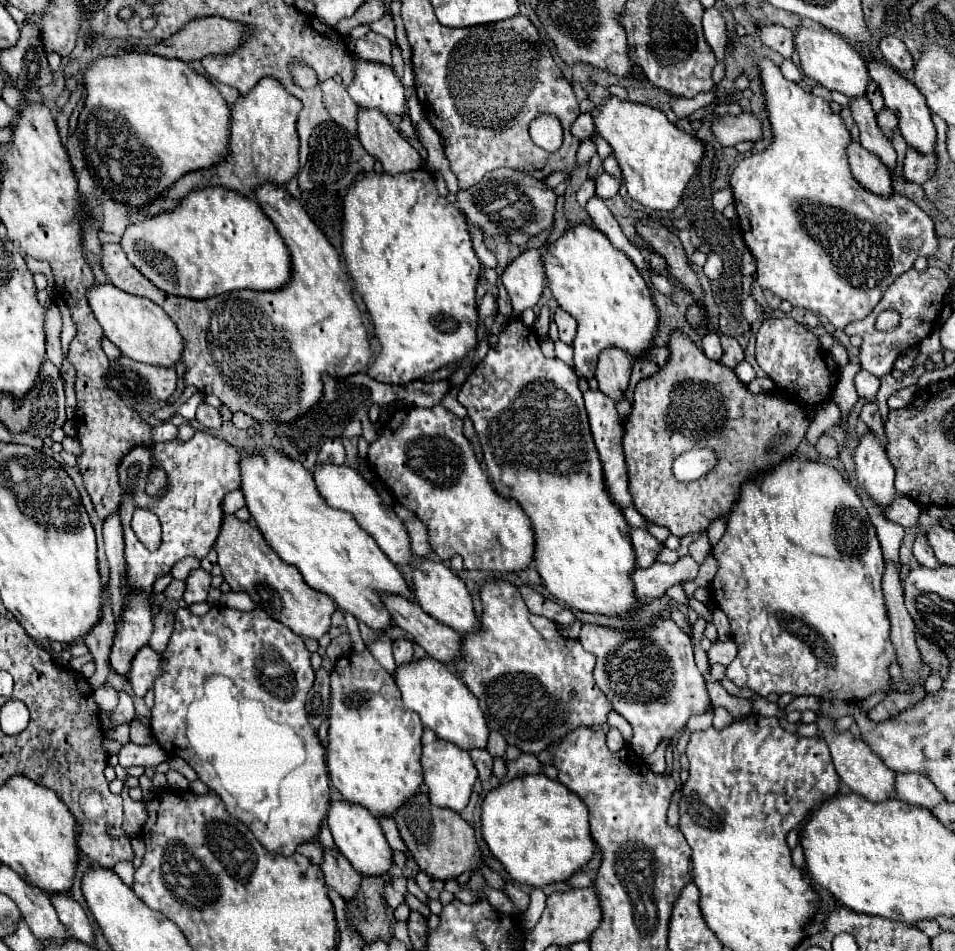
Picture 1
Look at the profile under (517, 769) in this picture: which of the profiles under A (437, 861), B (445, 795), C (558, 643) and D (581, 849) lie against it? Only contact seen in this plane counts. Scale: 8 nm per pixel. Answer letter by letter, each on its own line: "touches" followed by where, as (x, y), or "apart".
A: apart
B: apart
C: touches (530, 753)
D: touches (523, 775)

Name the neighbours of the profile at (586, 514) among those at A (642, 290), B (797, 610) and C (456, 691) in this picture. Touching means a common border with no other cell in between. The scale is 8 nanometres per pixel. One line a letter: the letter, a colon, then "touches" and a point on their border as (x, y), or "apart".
A: touches (574, 370)
B: apart
C: apart

